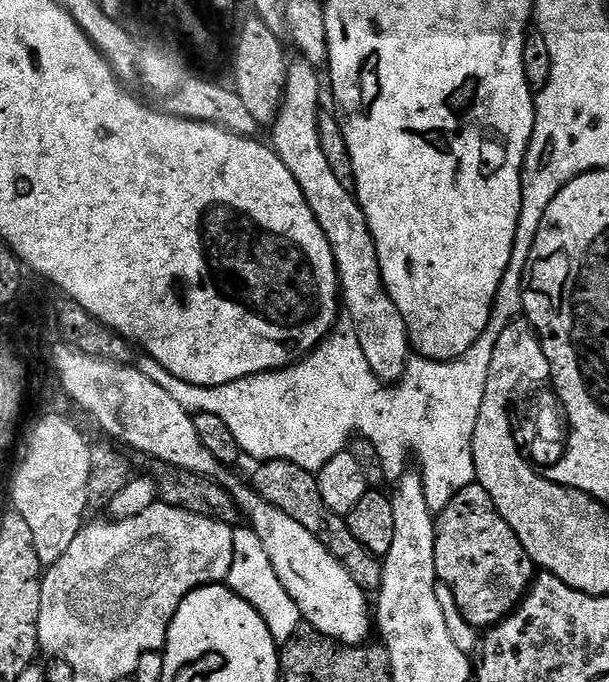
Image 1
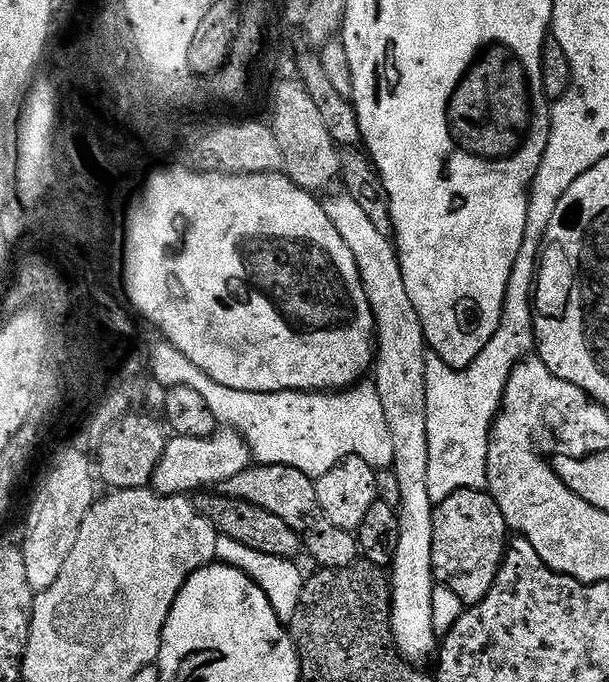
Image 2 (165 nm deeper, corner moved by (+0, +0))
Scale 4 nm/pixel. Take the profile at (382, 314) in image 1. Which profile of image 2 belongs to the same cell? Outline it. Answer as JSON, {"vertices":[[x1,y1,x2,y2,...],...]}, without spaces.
{"vertices":[[347,194,332,196,323,201,326,218,342,234,342,242,350,246,354,262,358,262,366,298,376,319,374,341,374,385,381,399,383,413,393,442,393,460,390,469,398,476,402,490,399,506,400,534,398,550,390,565,392,581,392,637,400,655,413,666,423,665,423,660,433,659,438,648,438,635,434,628,432,574,432,521,433,503,430,498,430,442,426,430,426,362,430,355,424,341,422,318,406,294,402,279,400,257,391,239,378,234,374,222,364,213,362,206]]}

